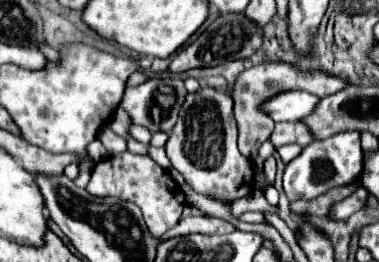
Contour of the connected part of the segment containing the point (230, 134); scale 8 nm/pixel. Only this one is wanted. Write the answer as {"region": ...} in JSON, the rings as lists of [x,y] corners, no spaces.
{"region":[[[213,87],[187,95],[179,109],[179,119],[169,133],[165,153],[183,179],[197,191],[219,201],[235,201],[253,191],[255,171],[237,149],[237,125],[233,119],[233,99],[225,91]]]}

